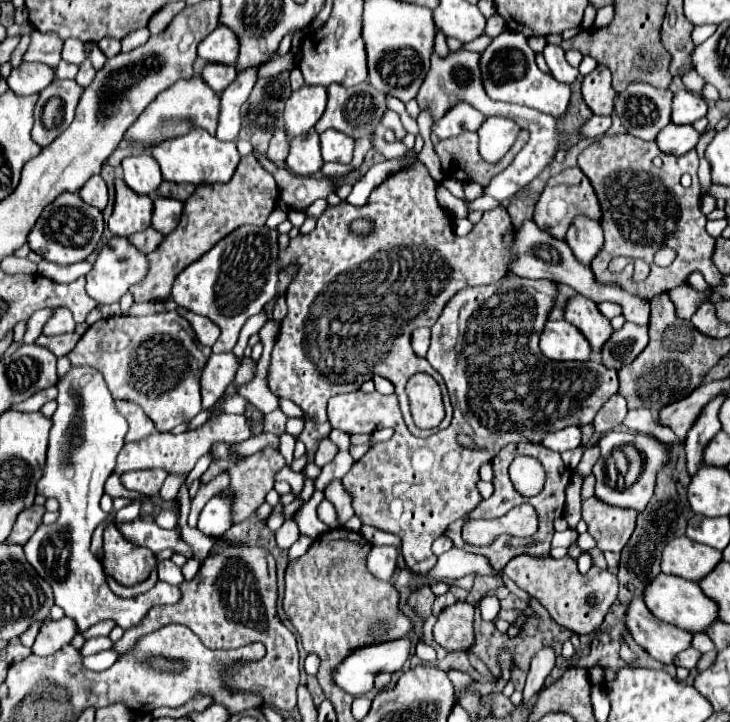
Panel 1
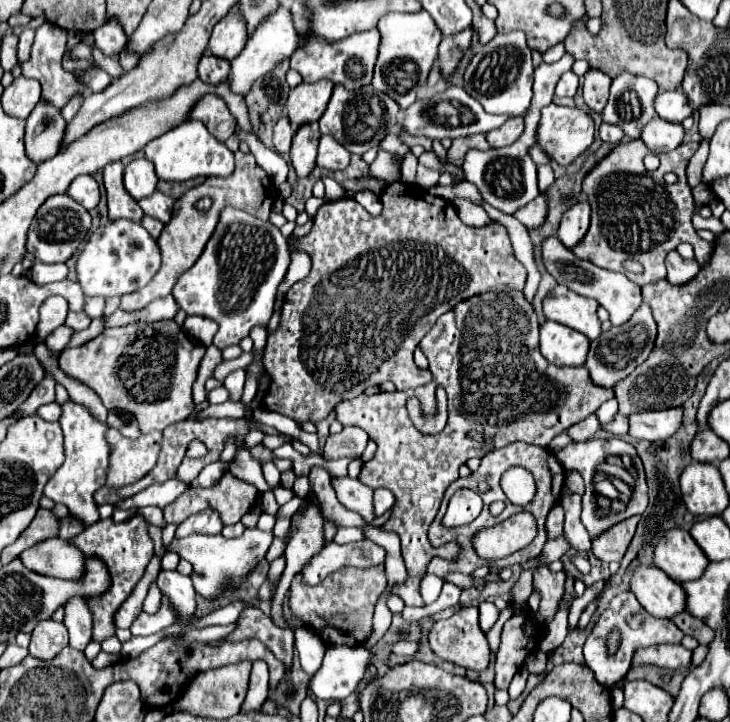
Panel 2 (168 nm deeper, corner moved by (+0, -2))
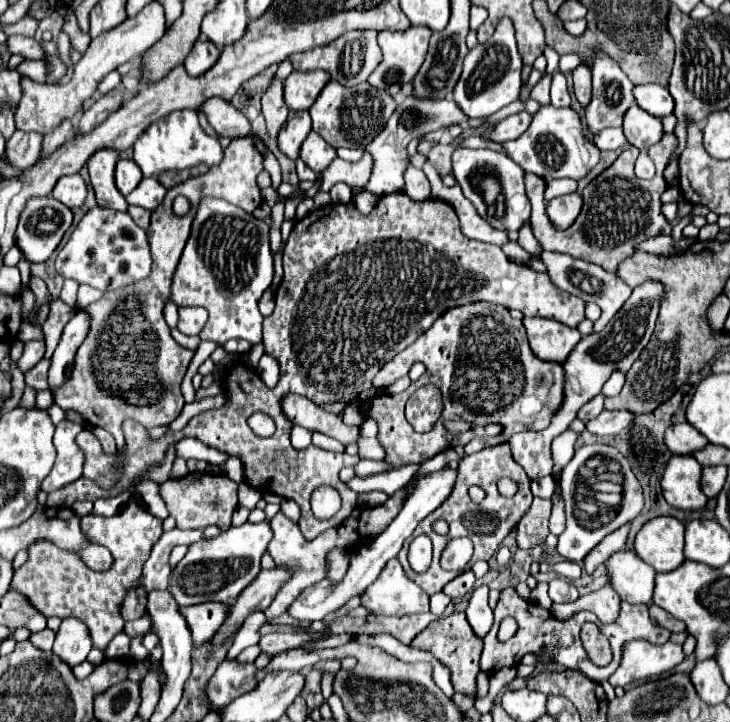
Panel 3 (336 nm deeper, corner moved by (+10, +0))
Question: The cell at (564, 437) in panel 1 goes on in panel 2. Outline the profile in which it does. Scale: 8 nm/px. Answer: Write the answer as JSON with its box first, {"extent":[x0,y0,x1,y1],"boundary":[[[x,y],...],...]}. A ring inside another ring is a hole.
{"extent":[567,413,601,441],"boundary":[[[593,413],[593,415],[589,415],[587,419],[575,423],[573,427],[569,427],[567,431],[569,431],[569,435],[571,435],[575,441],[587,441],[587,439],[591,439],[591,437],[599,431],[599,427],[601,427],[601,423],[599,423],[597,415]]]}

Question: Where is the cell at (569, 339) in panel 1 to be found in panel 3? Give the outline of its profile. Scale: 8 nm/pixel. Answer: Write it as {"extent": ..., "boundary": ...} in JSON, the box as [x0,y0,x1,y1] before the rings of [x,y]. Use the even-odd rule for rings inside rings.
{"extent":[523,317,581,363],"boundary":[[[525,317],[523,323],[533,353],[545,361],[563,363],[573,351],[573,347],[581,341],[581,333],[577,329],[565,327],[553,319]]]}

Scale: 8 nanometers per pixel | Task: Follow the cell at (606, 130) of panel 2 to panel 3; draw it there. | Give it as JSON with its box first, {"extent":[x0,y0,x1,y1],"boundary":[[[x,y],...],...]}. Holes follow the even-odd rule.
{"extent":[595,127,627,151],"boundary":[[[607,127],[595,135],[595,145],[601,151],[609,151],[609,149],[619,149],[619,147],[627,145],[627,139],[625,139],[621,127]]]}

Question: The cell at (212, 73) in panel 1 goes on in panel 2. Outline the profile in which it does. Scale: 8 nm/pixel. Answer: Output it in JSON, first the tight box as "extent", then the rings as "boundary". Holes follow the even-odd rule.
{"extent":[199,51,231,85],"boundary":[[[207,51],[199,61],[199,79],[211,85],[217,85],[229,79],[229,69],[231,69],[231,63],[227,59],[215,59],[215,55]]]}

